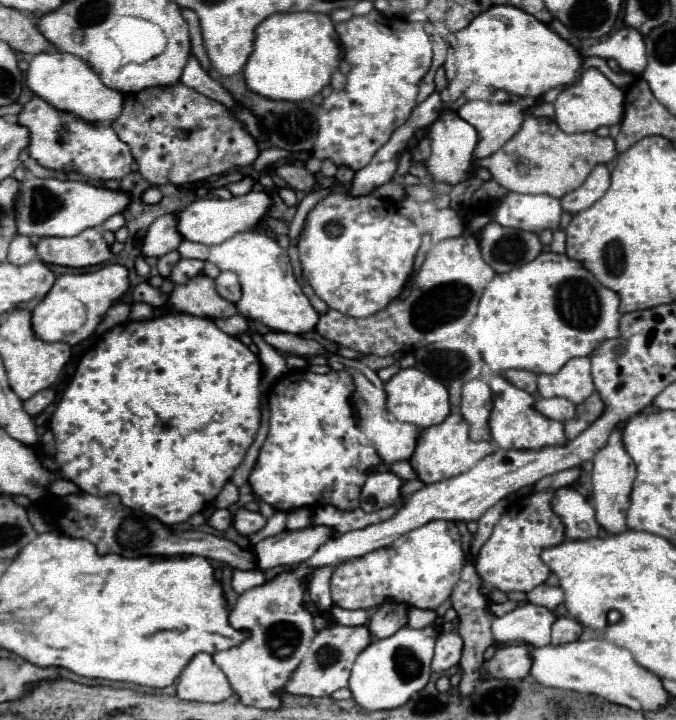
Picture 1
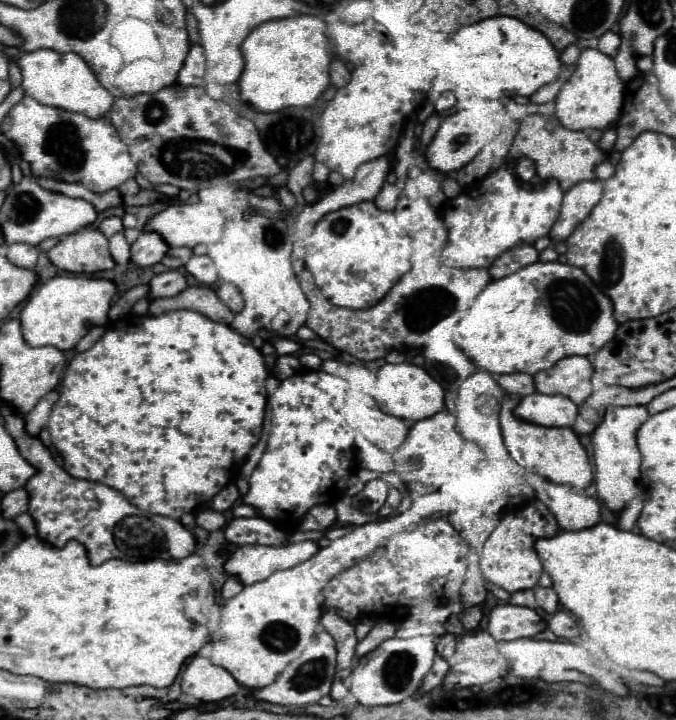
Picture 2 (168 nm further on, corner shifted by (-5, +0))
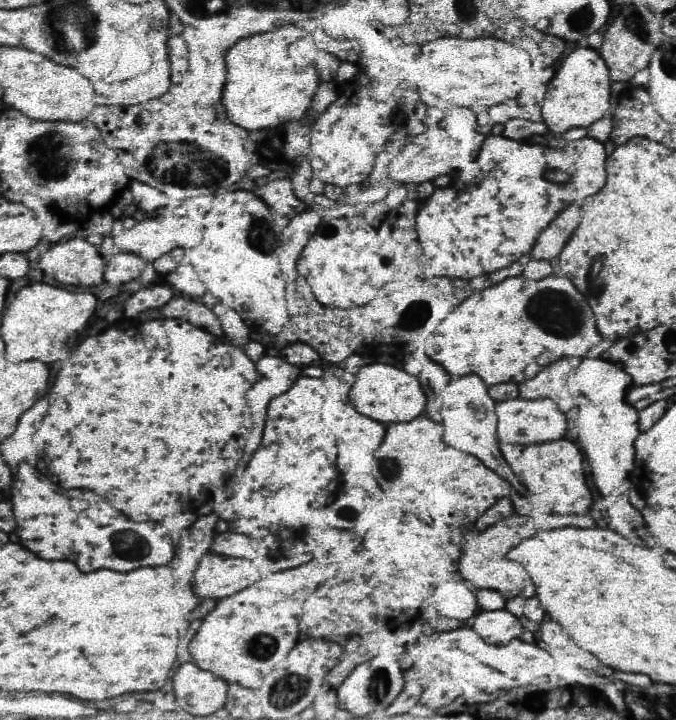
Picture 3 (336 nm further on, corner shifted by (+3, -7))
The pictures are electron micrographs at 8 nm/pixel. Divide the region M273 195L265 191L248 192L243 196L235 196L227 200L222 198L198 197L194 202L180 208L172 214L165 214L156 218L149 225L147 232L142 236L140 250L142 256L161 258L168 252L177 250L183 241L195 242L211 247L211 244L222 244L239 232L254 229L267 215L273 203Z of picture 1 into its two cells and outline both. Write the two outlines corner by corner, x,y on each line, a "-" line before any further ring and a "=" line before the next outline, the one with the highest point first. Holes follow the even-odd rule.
265,191
248,192
243,196
235,196
227,200
222,198
198,197
194,202
175,211
177,219
177,232
181,234
184,241
195,242
211,247
211,244
222,244
228,238
232,238
239,232
254,229
267,215
273,203
273,195
=
174,213
156,218
142,236
140,250
142,256
161,258
168,252
177,250
184,241
176,228
177,219

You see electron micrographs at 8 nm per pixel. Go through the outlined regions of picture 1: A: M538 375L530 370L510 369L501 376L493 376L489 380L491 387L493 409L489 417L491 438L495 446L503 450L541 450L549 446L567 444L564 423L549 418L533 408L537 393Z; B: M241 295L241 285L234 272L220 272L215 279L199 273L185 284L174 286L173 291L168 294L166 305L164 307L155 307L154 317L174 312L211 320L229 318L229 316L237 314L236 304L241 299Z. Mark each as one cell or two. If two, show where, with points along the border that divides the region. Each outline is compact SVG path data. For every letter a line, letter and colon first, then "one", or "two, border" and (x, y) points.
A: two, border (501, 376), (518, 387), (534, 396)
B: two, border (214, 279), (216, 291), (235, 305)

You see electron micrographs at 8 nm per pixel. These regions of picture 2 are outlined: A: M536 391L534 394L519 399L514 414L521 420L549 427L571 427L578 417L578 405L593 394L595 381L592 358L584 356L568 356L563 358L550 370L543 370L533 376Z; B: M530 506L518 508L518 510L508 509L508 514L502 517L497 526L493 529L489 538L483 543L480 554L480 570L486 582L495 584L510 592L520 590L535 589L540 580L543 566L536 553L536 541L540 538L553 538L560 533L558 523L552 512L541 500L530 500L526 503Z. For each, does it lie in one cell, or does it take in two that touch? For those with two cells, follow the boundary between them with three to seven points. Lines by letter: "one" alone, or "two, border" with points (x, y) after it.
A: two, border (537, 391), (546, 394), (561, 393), (567, 395), (577, 405)
B: one

